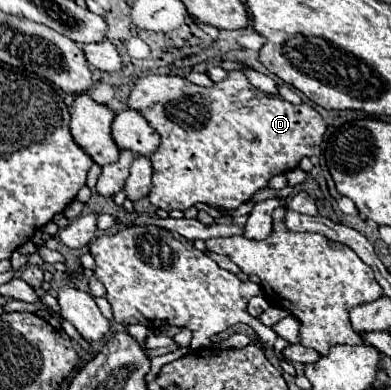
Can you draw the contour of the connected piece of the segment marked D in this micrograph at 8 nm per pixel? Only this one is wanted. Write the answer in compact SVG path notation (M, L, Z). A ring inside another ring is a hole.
M229 71L227 79L211 87L199 87L177 75L143 75L131 89L129 107L137 109L161 135L161 145L151 155L155 175L149 193L151 205L171 211L185 211L197 203L237 209L247 203L255 191L265 189L277 173L293 171L303 157L321 153L327 123L307 103L293 105L279 95L269 95L253 87L243 71Z

